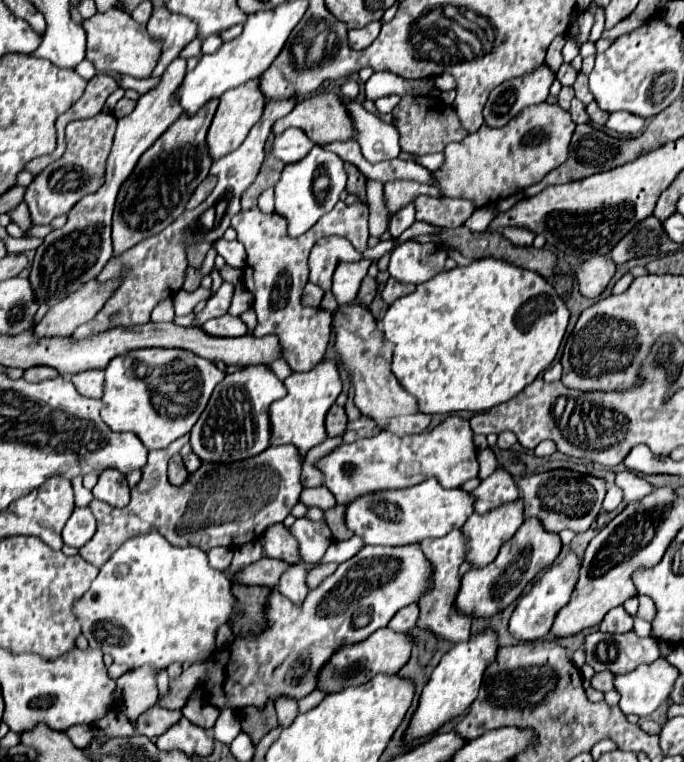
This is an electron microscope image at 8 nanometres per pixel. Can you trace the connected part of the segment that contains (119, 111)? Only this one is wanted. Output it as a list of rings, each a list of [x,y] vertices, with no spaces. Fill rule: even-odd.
[[[123,97],[115,106],[113,114],[117,119],[120,119],[121,117],[129,115],[129,113],[131,113],[135,107],[136,103],[133,100]]]

